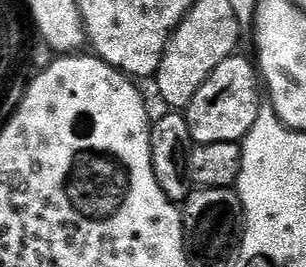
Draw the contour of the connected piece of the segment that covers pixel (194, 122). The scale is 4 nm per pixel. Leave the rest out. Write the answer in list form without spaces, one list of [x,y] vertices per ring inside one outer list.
[[[241,53],[231,54],[224,64],[216,64],[214,71],[200,84],[200,88],[192,96],[184,111],[191,143],[224,144],[225,142],[241,143],[248,136],[252,124],[256,124],[256,116],[260,99],[260,80],[256,75],[253,61],[241,58]]]

